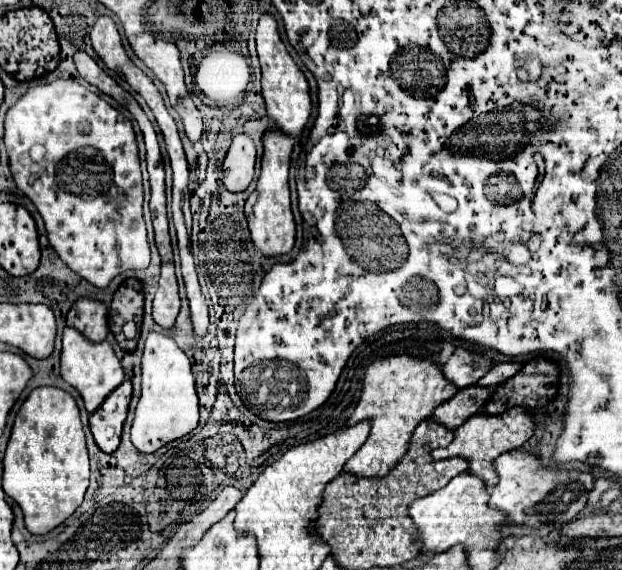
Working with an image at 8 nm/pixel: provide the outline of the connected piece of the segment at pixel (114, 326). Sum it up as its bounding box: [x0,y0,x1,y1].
[108,278,144,352]

